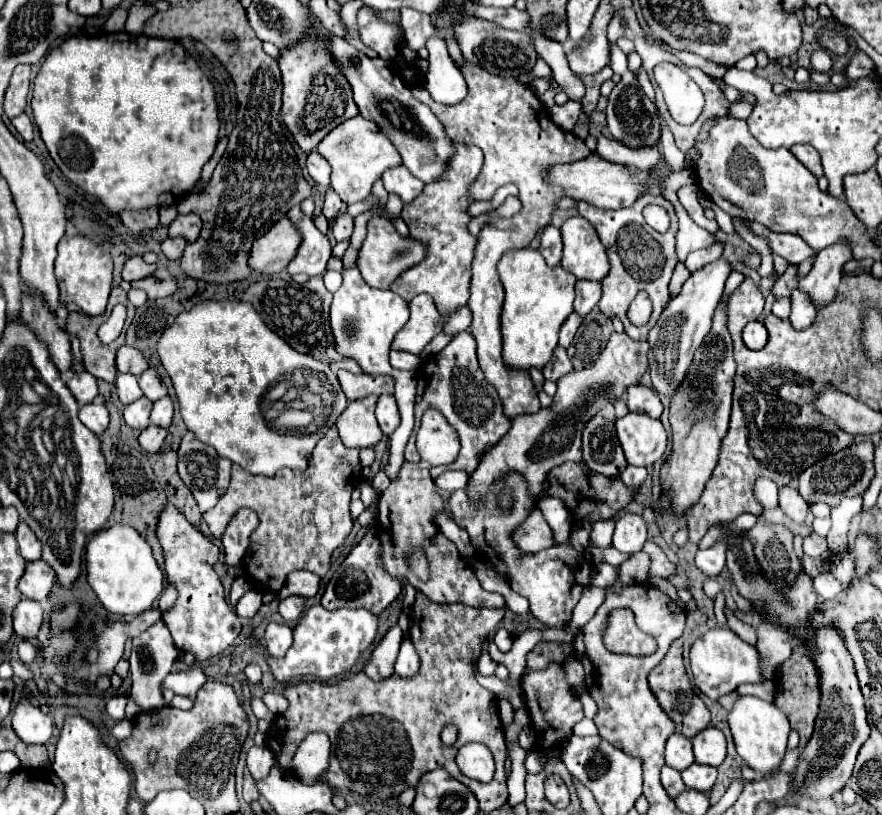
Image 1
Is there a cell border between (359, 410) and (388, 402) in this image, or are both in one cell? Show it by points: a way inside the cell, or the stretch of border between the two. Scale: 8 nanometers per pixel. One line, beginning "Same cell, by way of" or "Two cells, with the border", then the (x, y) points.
Two cells, with the border (378, 396), (378, 400), (375, 406), (375, 416), (384, 437)

